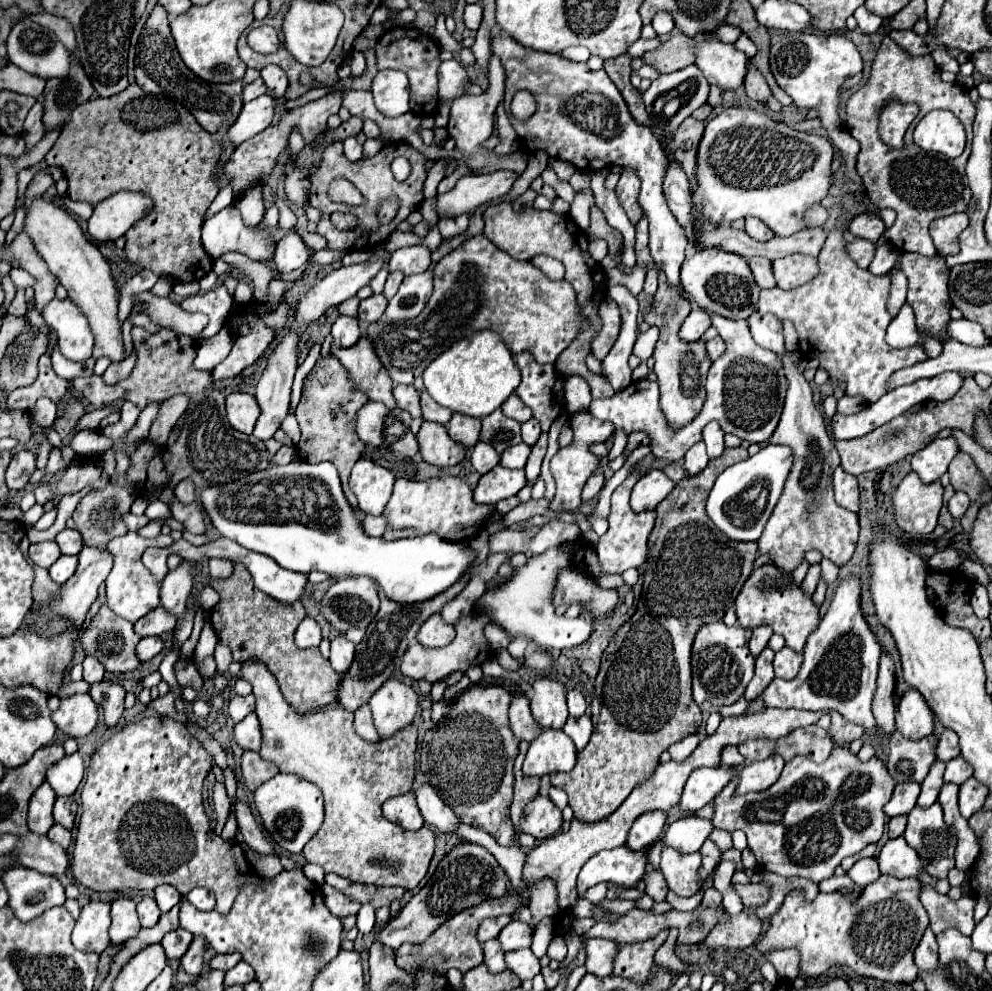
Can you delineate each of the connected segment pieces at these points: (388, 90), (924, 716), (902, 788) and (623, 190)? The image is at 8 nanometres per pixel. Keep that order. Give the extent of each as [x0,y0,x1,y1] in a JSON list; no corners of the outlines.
[[372,70,408,116],[896,690,934,740],[884,782,920,816],[616,168,642,226]]

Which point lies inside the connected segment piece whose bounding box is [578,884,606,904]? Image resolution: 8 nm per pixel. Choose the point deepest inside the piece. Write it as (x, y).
(596, 893)

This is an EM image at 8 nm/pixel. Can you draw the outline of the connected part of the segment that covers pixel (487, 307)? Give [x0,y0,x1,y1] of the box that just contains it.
[364,234,582,384]

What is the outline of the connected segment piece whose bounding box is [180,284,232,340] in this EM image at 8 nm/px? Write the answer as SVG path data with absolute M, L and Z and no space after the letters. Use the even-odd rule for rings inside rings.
M220 284L220 286L212 288L210 292L186 298L180 306L183 310L190 310L190 312L196 310L196 312L208 314L210 322L208 322L208 326L204 328L204 332L200 336L200 340L206 340L206 338L212 338L214 334L218 334L218 330L226 324L228 314L230 314L230 306L232 306L232 296Z

